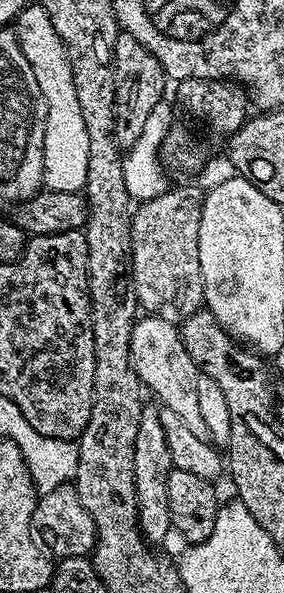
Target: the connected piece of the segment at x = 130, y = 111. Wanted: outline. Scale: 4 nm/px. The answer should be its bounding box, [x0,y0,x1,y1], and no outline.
[113,30,165,150]

